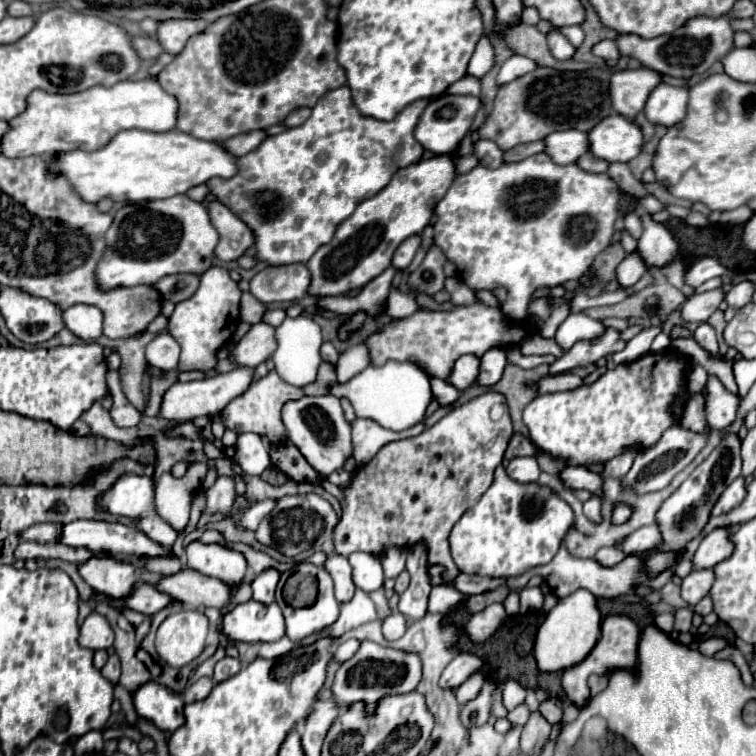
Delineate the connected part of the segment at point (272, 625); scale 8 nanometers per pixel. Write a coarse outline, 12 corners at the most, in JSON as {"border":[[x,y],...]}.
{"border":[[254,599],[224,615],[224,635],[238,643],[284,635],[276,603]]}

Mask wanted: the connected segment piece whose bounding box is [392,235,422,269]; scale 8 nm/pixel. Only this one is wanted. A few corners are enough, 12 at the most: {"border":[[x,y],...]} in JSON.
{"border":[[412,235],[400,243],[392,267],[406,269],[414,259],[422,235]]}

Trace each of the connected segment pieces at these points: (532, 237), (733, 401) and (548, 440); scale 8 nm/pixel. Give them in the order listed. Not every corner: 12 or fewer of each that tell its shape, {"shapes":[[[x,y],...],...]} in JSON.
{"shapes":[[[546,153],[456,175],[434,243],[526,321],[614,233],[610,175]],[[708,377],[706,421],[724,429],[736,417],[740,395]],[[646,353],[534,397],[536,447],[574,467],[654,447],[692,397],[688,357]]]}

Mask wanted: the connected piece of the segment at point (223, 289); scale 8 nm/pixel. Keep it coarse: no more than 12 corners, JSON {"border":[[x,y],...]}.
{"border":[[224,267],[176,303],[178,371],[208,373],[240,323],[242,291]]}

